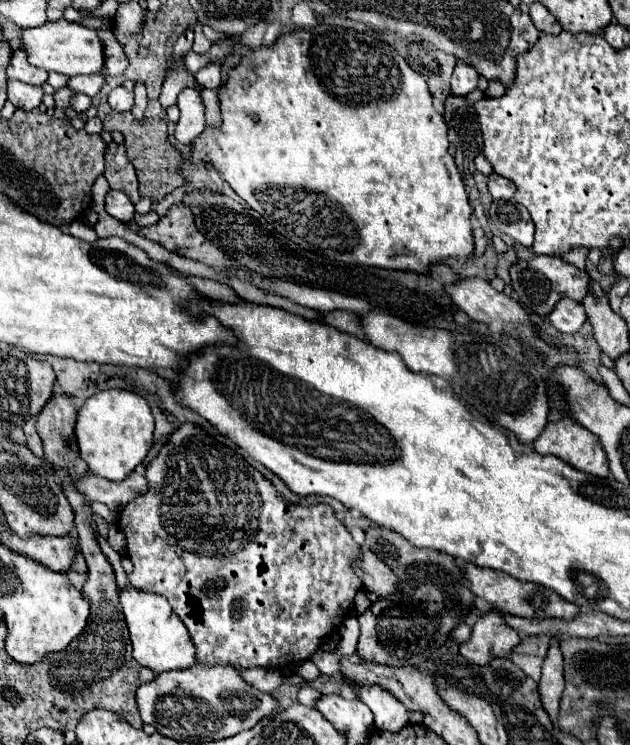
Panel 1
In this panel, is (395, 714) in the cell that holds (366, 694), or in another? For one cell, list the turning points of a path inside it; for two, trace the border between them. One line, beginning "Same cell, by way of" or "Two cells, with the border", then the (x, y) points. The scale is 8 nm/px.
Same cell, by way of (385, 713)

